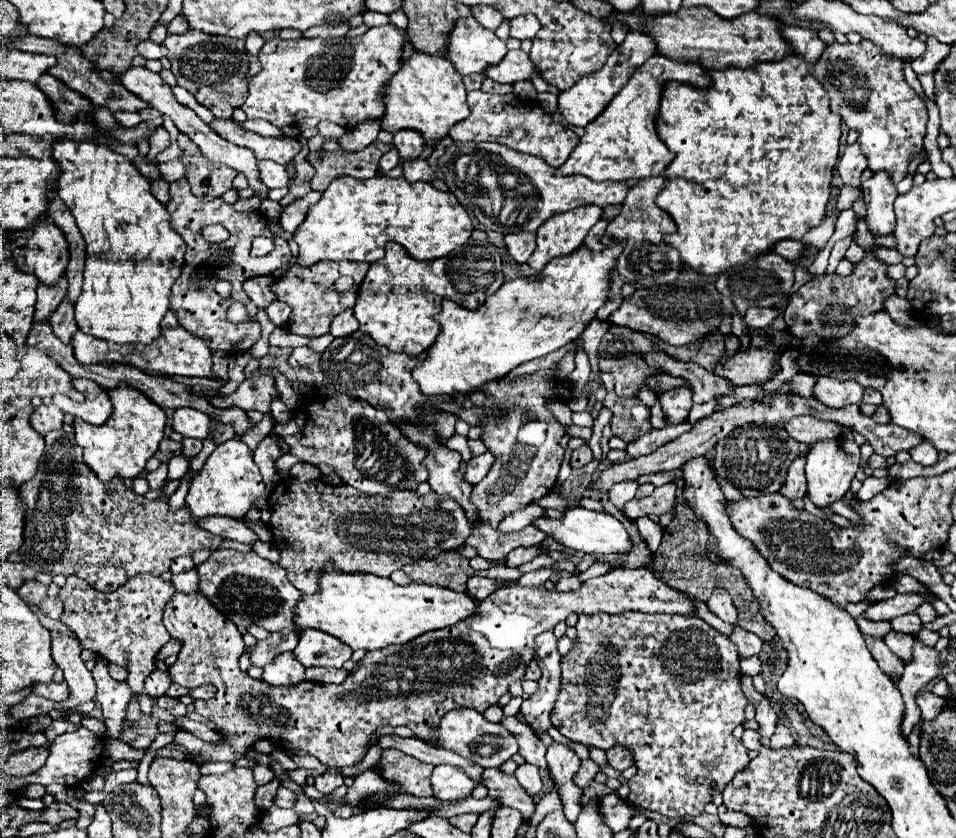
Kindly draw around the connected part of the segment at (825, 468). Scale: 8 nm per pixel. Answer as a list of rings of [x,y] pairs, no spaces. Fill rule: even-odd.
[[[839,436],[837,440],[821,440],[821,442],[809,444],[807,466],[805,466],[807,494],[817,508],[825,508],[831,502],[841,500],[845,496],[845,492],[851,486],[851,480],[855,478],[855,472],[859,470],[859,462],[861,462],[861,452],[855,440]]]

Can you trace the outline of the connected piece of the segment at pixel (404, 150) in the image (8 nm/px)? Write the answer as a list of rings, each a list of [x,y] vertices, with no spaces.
[[[399,130],[393,138],[393,144],[399,150],[401,160],[415,160],[423,150],[425,138],[415,130]]]

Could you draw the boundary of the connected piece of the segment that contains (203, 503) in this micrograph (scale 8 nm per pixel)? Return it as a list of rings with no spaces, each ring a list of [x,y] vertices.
[[[237,438],[219,444],[213,454],[205,460],[203,468],[191,482],[185,504],[189,506],[193,518],[205,516],[229,516],[243,518],[251,508],[255,508],[259,498],[267,498],[269,490],[261,480],[261,472],[253,462],[251,450]]]

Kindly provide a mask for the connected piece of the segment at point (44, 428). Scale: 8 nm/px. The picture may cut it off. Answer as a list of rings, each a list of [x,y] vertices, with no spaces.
[[[41,404],[39,408],[35,408],[35,412],[31,416],[31,426],[41,436],[45,436],[51,430],[59,430],[63,426],[63,412],[53,404],[49,404],[49,406]]]

